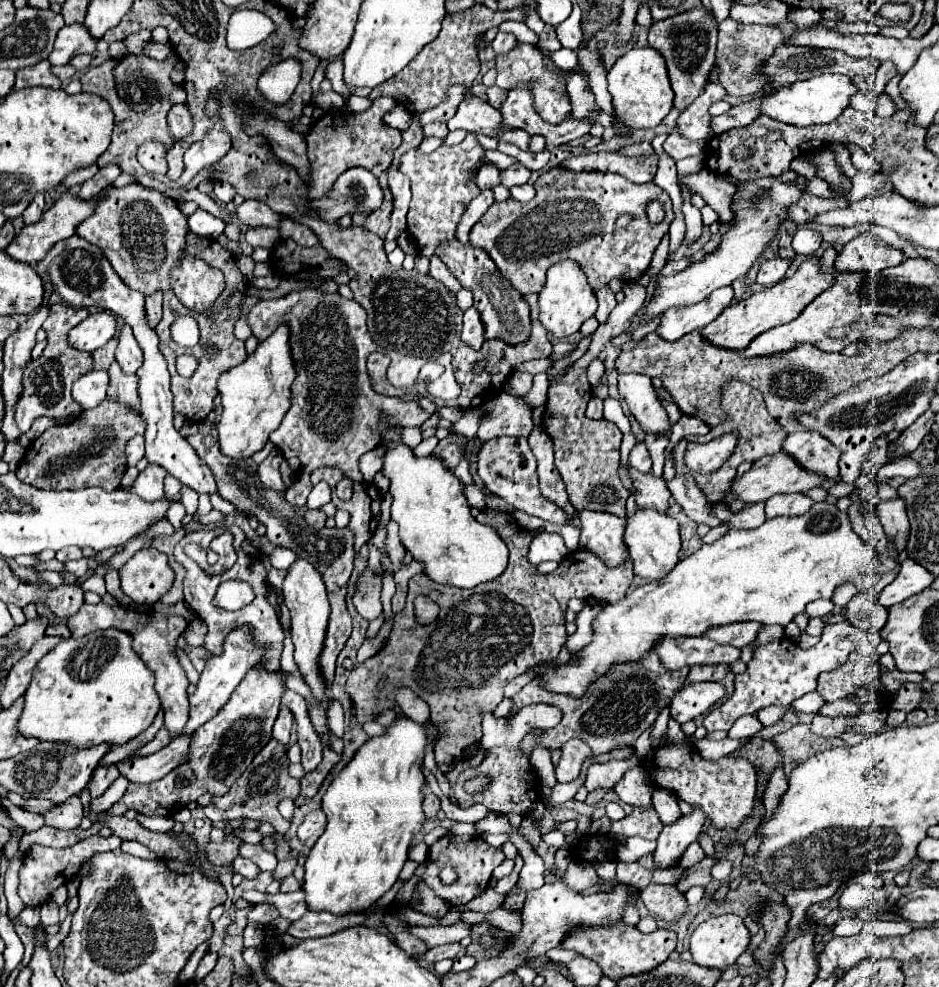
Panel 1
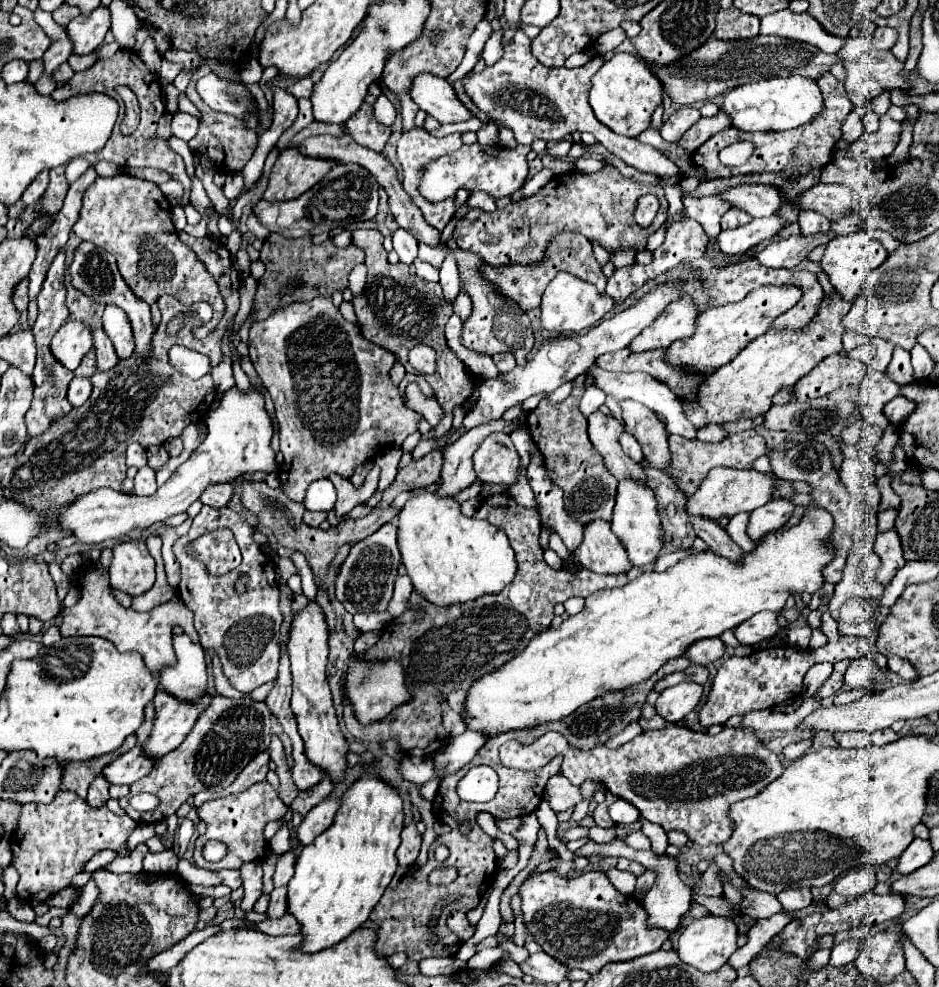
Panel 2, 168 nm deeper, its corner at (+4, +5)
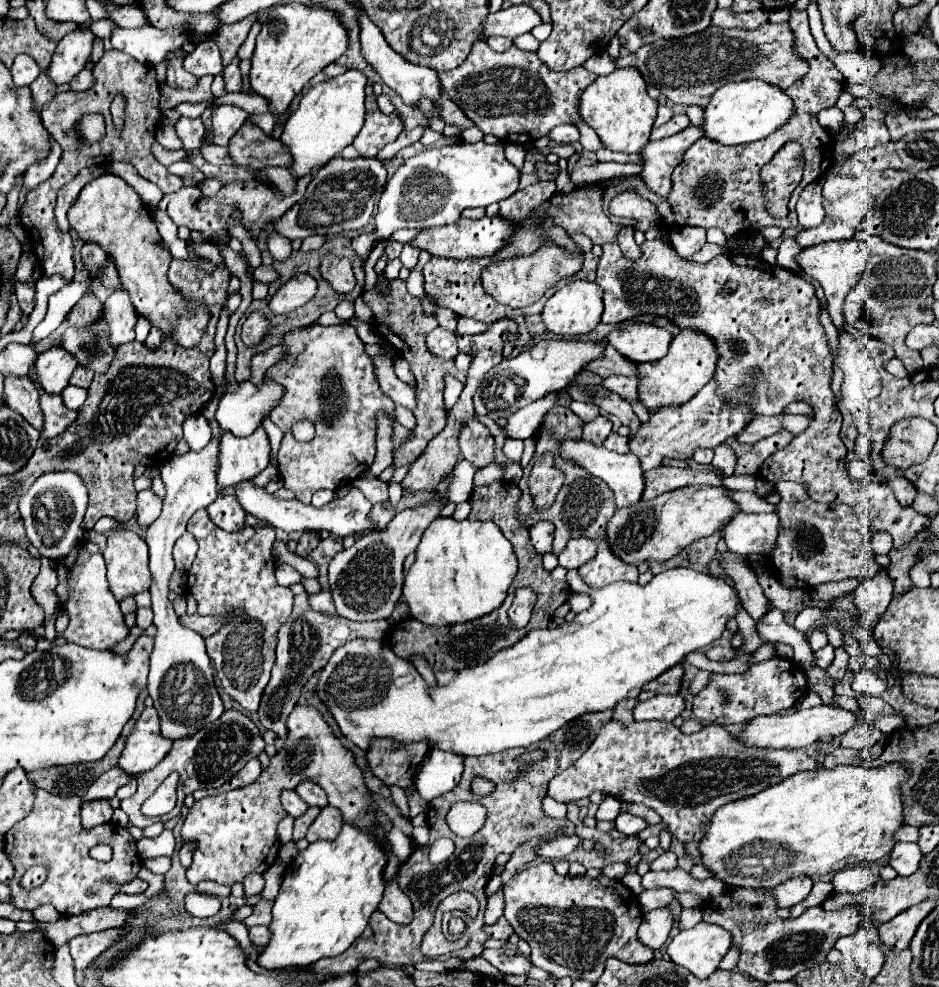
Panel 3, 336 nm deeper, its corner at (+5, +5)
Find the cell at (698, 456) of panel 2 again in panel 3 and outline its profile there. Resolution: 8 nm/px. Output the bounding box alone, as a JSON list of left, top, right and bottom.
[645,466,725,500]

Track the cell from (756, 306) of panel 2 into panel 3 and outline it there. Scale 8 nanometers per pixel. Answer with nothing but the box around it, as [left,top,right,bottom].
[639,328,717,412]

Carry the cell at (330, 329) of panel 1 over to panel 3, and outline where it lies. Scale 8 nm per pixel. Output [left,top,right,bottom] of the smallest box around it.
[267,324,413,504]

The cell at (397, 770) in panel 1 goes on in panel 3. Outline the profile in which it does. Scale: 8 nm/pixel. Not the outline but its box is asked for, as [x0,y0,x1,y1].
[257,822,387,970]

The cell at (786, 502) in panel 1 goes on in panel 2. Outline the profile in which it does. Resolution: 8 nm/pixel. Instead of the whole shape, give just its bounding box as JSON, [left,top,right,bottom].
[746,498,794,544]

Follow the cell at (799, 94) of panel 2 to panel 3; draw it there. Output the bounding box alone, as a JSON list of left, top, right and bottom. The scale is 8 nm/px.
[701,80,793,146]

